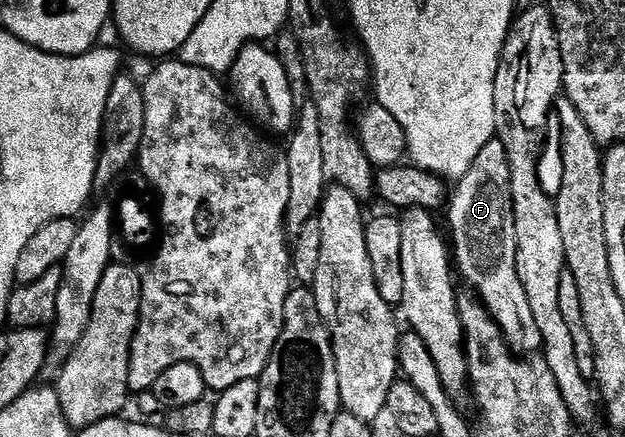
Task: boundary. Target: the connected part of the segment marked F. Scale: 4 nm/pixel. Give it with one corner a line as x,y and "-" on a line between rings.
494,139
487,142
487,146
483,146
483,150
479,150
479,155
475,158
475,162
471,162
471,170
467,170
467,174
462,180
456,181
454,190
451,192
451,203
449,208
449,228
453,231
453,240
451,236
451,256
455,261
456,271
470,284
472,291
478,300
484,304
485,309
491,314
491,318
501,328
505,341
509,343
510,348
517,354
533,354
541,347
541,335
539,334
539,326
535,326
535,318
531,314
531,306
527,303
527,294
523,290
523,282
519,282
519,274
517,273
517,235
515,234
515,214
513,213
513,199
511,198
511,166
507,162
507,150
503,150
503,142

